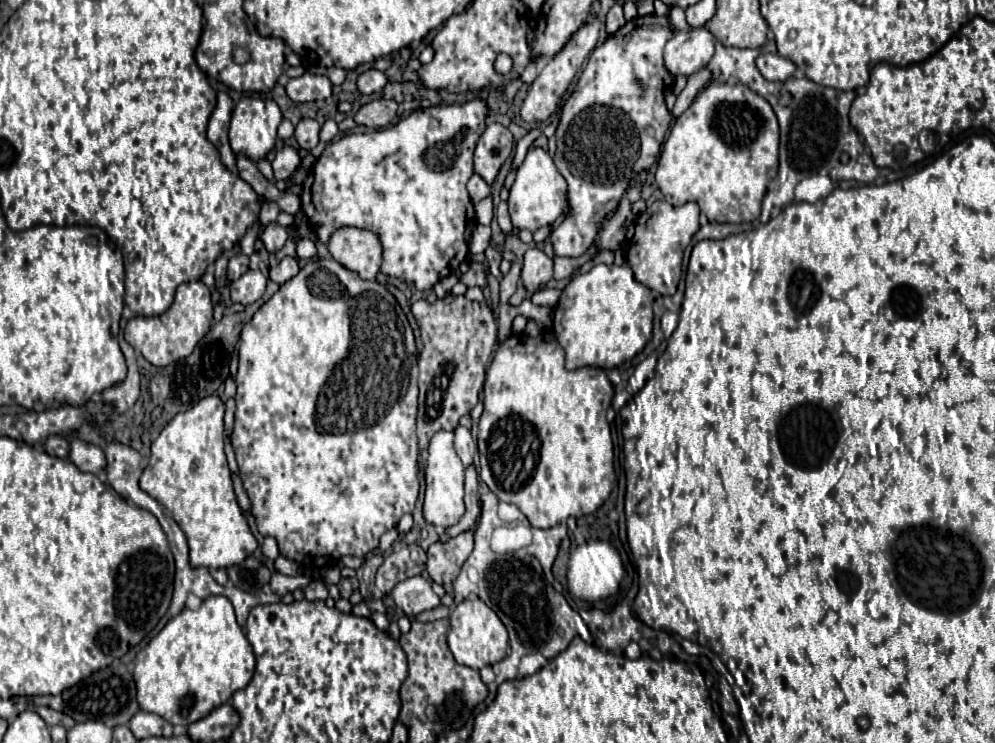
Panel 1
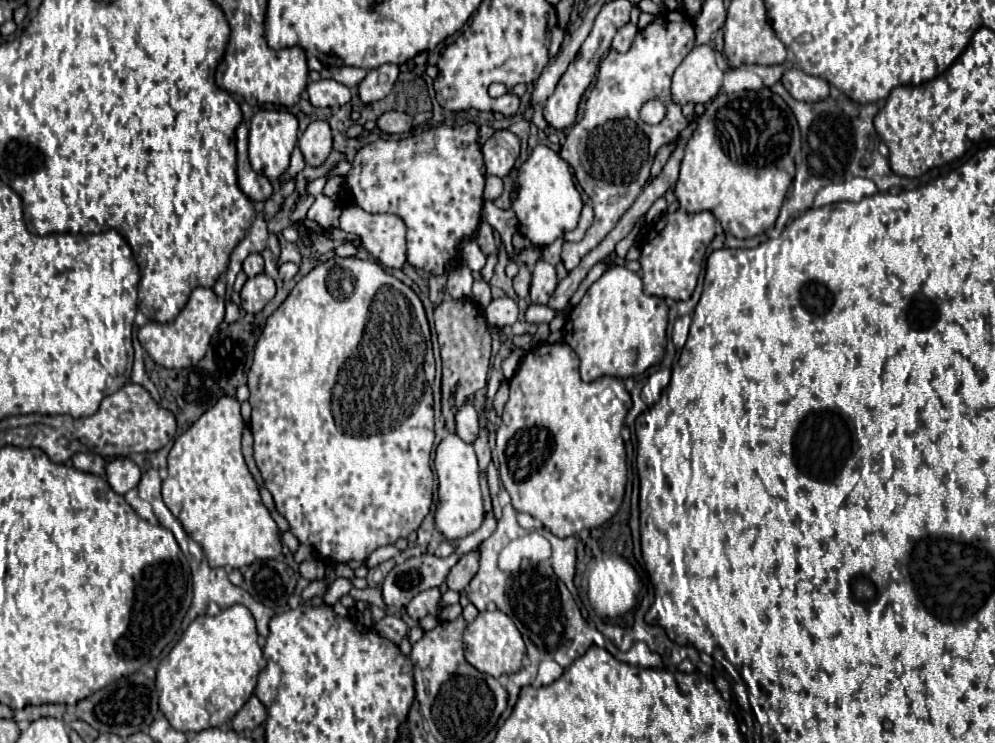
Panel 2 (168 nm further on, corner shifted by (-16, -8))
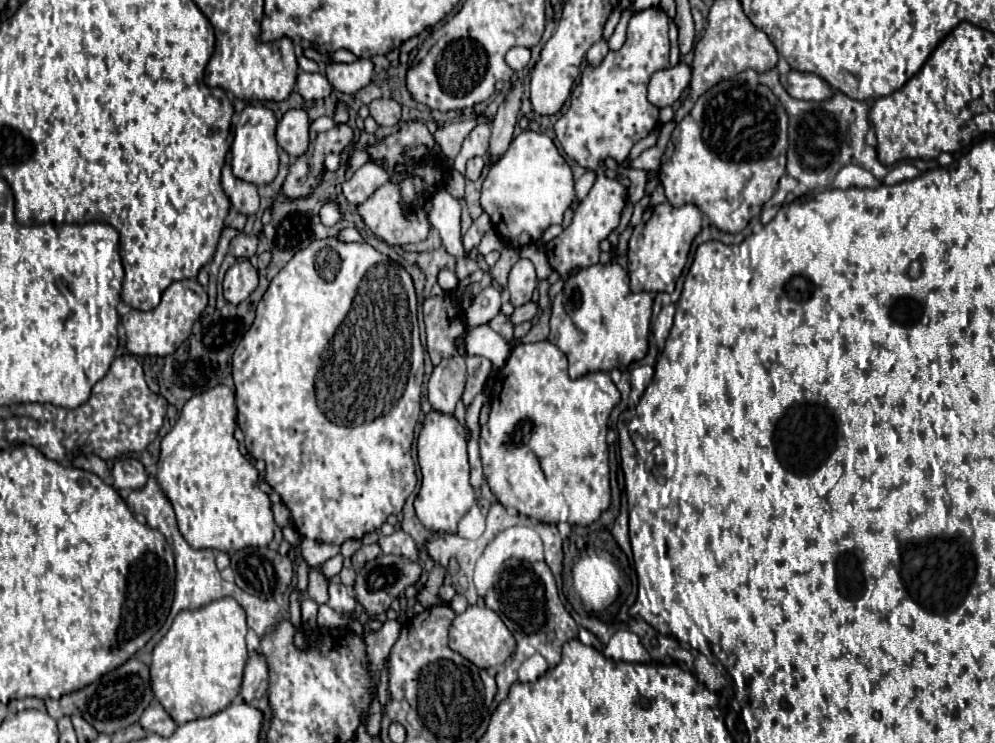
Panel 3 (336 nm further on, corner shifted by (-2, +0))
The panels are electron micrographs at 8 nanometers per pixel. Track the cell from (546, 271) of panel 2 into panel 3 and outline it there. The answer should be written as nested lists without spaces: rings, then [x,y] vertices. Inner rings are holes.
[[[518,260],[510,272],[510,278],[508,278],[510,302],[514,306],[522,306],[522,304],[530,302],[534,288],[536,288],[534,264],[530,260]]]

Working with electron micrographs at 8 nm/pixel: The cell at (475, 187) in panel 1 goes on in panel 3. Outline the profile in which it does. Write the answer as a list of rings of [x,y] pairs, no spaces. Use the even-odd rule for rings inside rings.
[[[472,158],[466,166],[466,178],[478,180],[482,176],[482,168],[484,168],[484,158]]]

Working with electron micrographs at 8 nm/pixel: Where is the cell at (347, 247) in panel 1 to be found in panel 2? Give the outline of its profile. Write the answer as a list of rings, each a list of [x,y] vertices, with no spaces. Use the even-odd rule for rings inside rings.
[[[346,204],[340,216],[340,228],[344,232],[352,232],[362,240],[362,248],[366,248],[376,260],[380,260],[388,268],[402,268],[406,262],[406,224],[398,214],[370,214],[364,212],[356,204]]]

